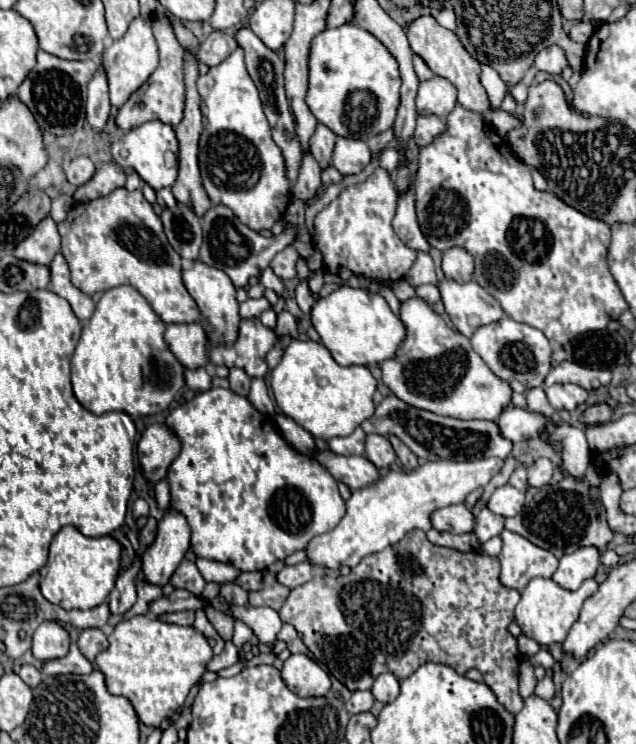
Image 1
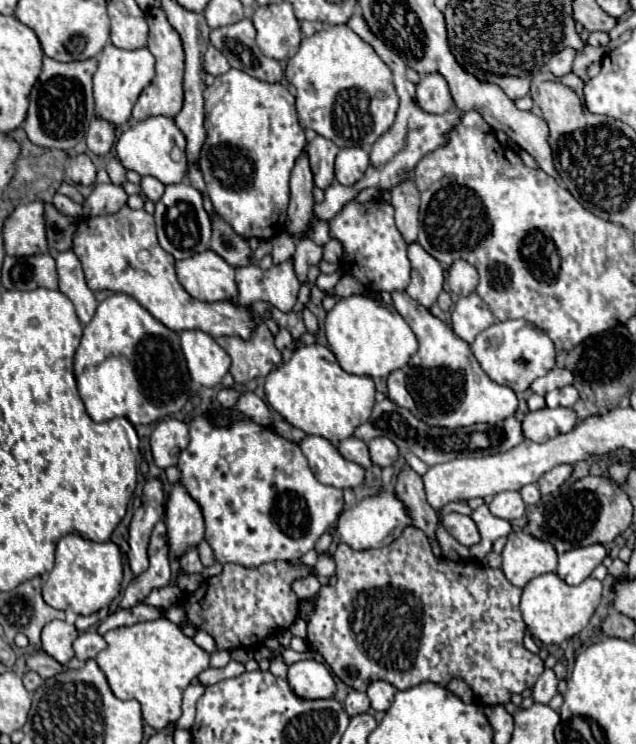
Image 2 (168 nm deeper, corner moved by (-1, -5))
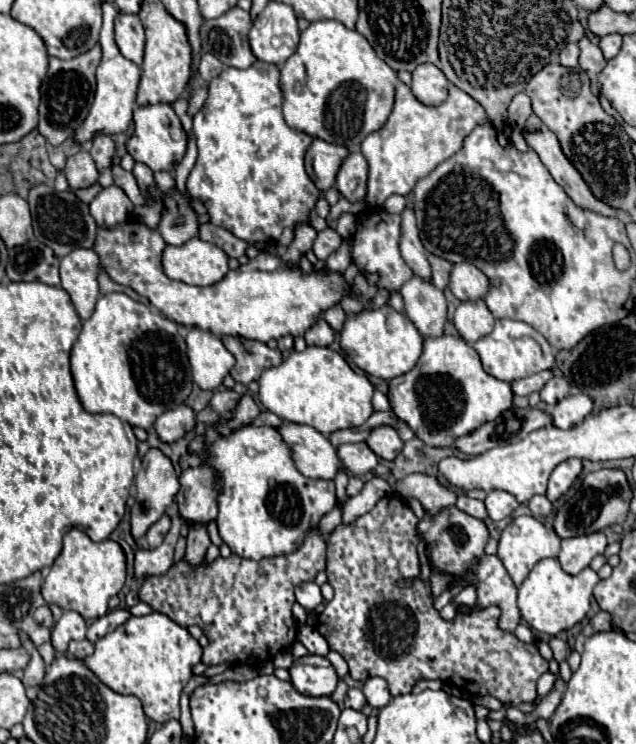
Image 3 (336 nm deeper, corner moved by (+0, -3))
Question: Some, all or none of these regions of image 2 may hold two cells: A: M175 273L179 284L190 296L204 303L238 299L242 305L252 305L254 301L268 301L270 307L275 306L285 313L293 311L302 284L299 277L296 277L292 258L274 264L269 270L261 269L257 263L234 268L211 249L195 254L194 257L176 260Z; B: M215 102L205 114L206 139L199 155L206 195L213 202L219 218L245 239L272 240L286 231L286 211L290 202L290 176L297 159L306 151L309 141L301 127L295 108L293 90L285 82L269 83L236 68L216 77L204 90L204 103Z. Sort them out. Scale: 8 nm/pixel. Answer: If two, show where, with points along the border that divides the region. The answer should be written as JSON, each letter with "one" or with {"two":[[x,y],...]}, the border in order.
{"A":{"two":[[234,268],[235,283],[238,298]]},"B":"one"}

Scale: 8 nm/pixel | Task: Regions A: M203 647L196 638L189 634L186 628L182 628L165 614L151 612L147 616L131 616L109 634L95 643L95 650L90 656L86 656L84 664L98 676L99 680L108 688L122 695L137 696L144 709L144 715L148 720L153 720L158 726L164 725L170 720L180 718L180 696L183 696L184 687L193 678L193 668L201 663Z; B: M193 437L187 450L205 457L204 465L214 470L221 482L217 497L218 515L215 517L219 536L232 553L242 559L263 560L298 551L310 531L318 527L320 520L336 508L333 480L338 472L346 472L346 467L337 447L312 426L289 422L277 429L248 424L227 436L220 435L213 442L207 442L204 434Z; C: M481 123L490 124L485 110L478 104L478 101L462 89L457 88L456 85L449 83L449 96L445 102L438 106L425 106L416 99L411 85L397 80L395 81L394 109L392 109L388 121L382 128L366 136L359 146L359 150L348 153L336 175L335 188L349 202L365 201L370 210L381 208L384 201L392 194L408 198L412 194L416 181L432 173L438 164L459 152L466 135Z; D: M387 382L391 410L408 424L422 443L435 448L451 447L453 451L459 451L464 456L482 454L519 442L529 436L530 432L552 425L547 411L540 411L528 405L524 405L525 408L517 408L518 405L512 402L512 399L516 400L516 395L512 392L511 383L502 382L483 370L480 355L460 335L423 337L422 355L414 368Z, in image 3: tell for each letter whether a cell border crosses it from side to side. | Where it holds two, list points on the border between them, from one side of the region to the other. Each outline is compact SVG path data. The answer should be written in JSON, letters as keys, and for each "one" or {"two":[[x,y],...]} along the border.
{"A":"one","B":{"two":[[278,429],[278,433],[291,450],[295,466],[304,475],[332,481]]},"C":{"two":[[359,150],[362,152],[367,163],[365,200]]},"D":{"two":[[515,405],[508,408],[495,419],[486,421],[471,431],[460,435],[451,446]]}}

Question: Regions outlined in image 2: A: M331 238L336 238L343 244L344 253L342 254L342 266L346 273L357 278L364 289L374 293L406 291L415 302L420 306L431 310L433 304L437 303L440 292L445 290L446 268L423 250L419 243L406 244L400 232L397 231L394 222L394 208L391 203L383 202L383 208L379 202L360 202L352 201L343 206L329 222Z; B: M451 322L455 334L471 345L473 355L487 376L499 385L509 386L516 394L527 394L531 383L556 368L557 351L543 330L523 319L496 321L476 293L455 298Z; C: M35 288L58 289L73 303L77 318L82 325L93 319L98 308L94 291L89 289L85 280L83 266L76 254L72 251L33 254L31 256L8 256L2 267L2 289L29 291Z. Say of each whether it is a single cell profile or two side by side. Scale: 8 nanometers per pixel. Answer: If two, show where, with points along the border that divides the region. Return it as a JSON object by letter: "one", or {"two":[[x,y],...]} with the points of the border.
{"A":{"two":[[408,244],[406,252],[411,268],[406,290]]},"B":{"two":[[496,322],[483,329],[471,344]]},"C":{"two":[[53,254],[56,271],[58,288]]}}

